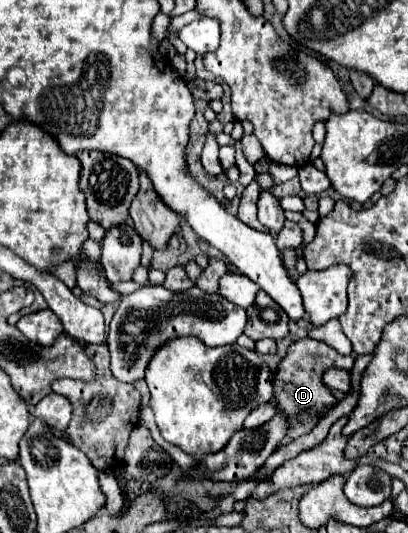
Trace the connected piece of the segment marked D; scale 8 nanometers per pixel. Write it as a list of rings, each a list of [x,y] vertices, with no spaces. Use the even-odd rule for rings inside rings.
[[[301,338],[297,342],[293,342],[287,348],[285,358],[279,362],[277,372],[273,374],[273,398],[275,398],[275,406],[281,414],[285,414],[285,418],[289,422],[293,422],[299,416],[311,416],[311,418],[321,418],[325,410],[333,408],[339,398],[331,392],[331,388],[327,388],[323,384],[323,372],[327,368],[345,368],[351,370],[353,368],[355,358],[353,356],[343,356],[337,350],[333,350],[331,346],[313,340],[313,338]]]

